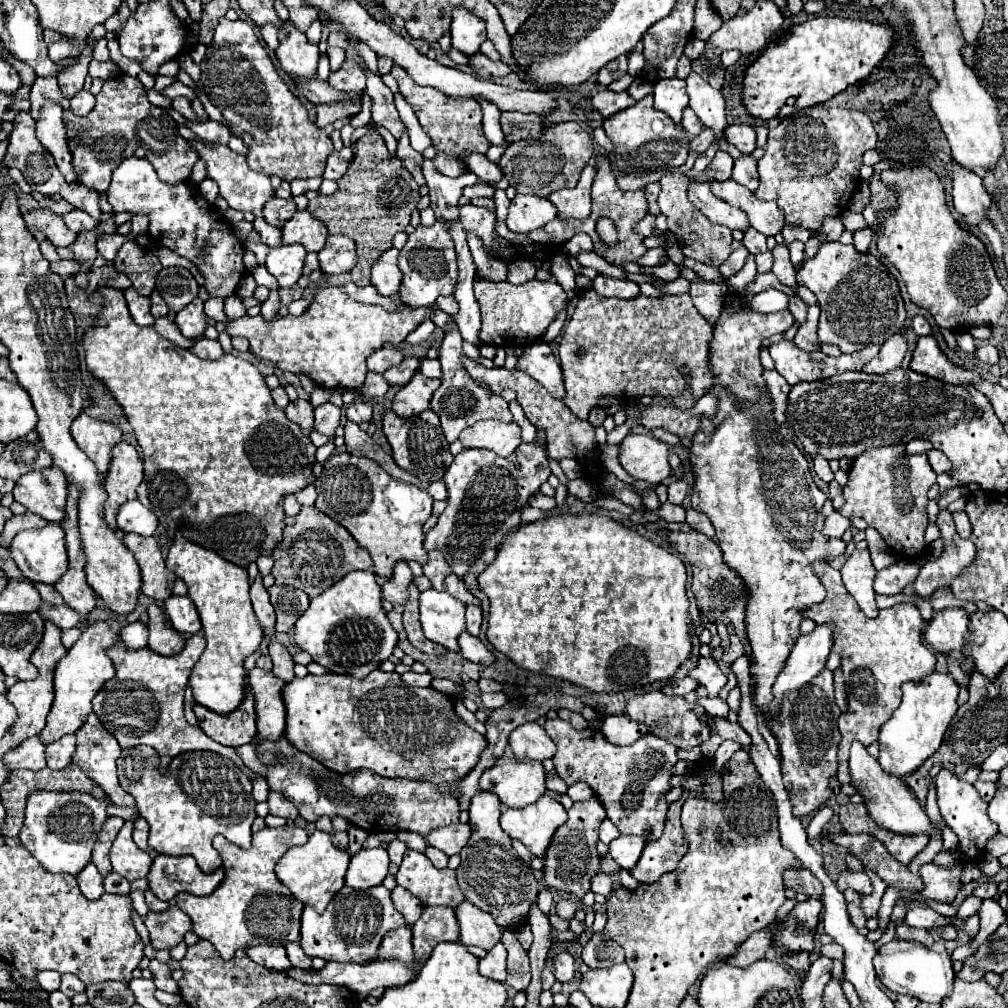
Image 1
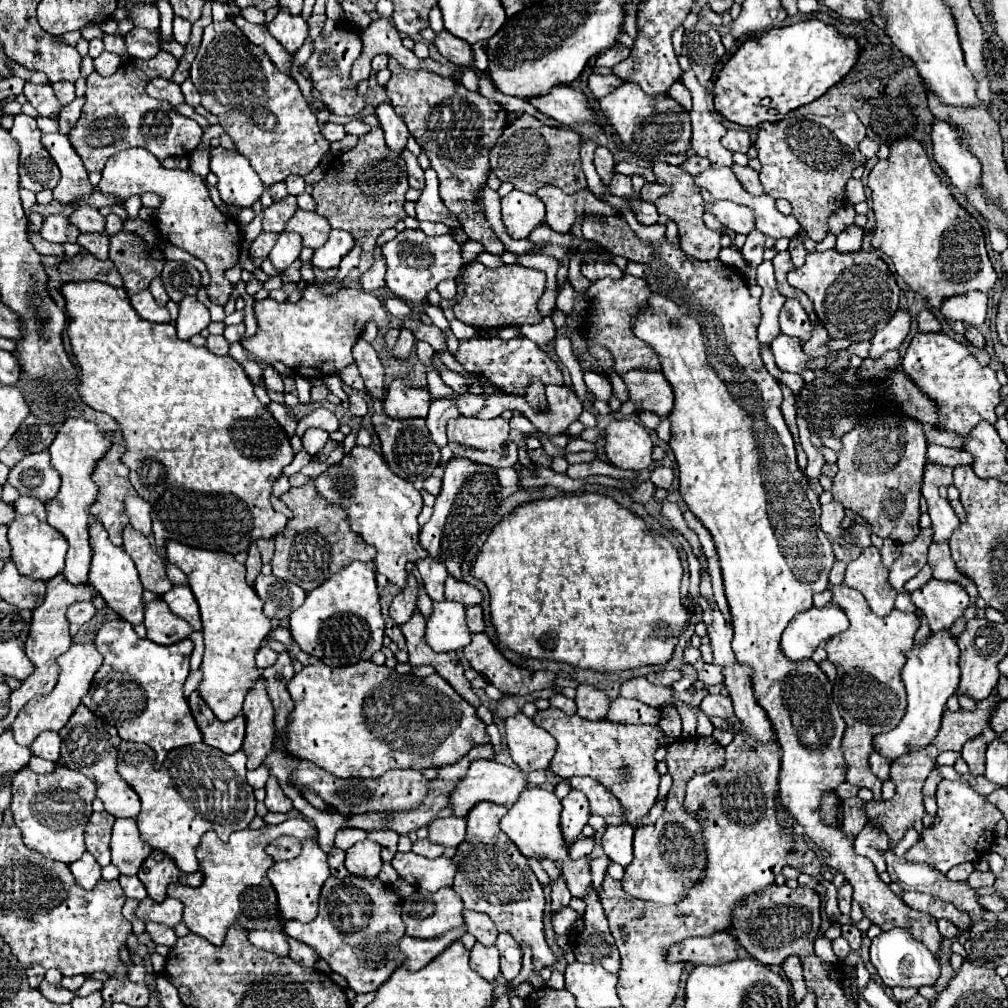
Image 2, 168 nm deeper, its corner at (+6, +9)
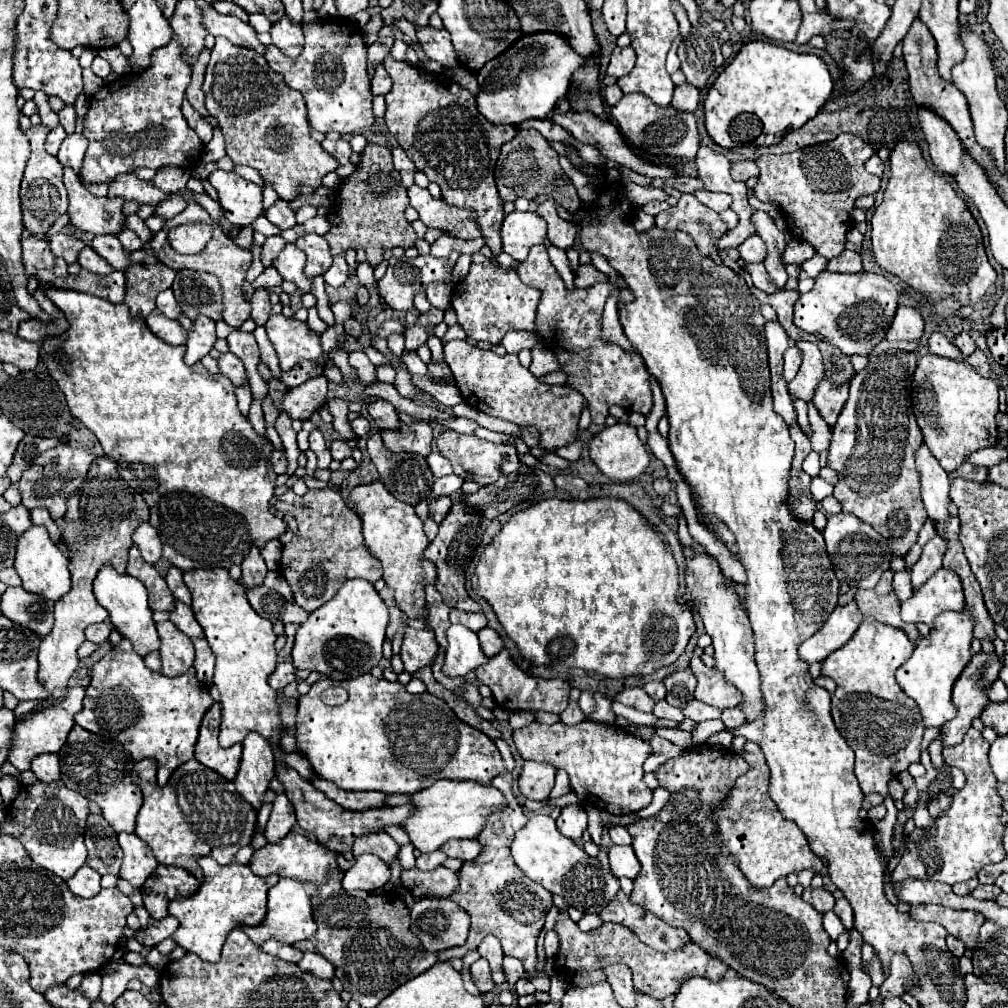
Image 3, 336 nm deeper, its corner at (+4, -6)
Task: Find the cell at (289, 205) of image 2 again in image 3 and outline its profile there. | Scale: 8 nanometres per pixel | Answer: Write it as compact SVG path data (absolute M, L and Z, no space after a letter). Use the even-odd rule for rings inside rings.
M269 236L263 244L263 252L261 252L261 262L265 268L269 268L273 264L273 260L277 258L277 254L281 252L281 248L285 246L285 240L281 236Z

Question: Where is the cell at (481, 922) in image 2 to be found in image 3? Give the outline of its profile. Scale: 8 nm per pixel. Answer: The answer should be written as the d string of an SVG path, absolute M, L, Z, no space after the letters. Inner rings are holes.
M485 936L477 950L479 950L481 958L485 958L485 960L491 964L493 982L495 982L495 984L503 984L503 982L505 982L505 974L503 974L503 968L501 968L501 962L503 962L503 950L501 950L499 940L497 940L495 936Z

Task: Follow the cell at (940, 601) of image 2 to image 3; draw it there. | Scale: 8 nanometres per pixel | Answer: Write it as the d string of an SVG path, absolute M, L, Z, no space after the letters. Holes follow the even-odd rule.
M941 568L921 588L913 590L913 598L901 602L901 616L905 622L925 622L933 626L933 620L945 610L963 610L963 588L955 572Z

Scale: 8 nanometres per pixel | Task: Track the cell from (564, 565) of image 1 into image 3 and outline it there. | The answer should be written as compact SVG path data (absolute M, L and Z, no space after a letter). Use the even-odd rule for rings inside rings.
M545 498L537 504L531 504L519 512L515 512L509 522L501 528L501 532L491 540L491 544L485 548L485 552L479 558L479 564L475 568L475 576L471 580L473 592L479 598L485 598L491 608L495 610L501 626L505 628L507 636L517 644L519 652L531 660L533 664L551 664L559 662L571 668L583 668L593 670L607 678L627 678L627 676L647 676L663 666L673 664L683 652L685 646L695 632L693 614L677 600L679 590L679 570L677 564L669 552L669 546L663 542L663 538L651 528L645 516L641 516L631 504L619 498L589 498L589 500L561 500L561 498Z

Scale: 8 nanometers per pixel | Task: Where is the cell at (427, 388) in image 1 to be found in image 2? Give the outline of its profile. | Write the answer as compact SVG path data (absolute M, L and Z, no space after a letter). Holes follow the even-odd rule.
M397 377L387 387L385 413L395 419L427 417L429 403L431 403L431 395L425 387L419 387L405 377Z

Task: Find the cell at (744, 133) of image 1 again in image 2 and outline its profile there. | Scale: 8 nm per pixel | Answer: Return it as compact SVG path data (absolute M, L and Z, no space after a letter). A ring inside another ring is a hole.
M727 129L723 137L723 147L727 147L729 151L747 153L749 145L751 145L751 139L749 139L747 129Z

